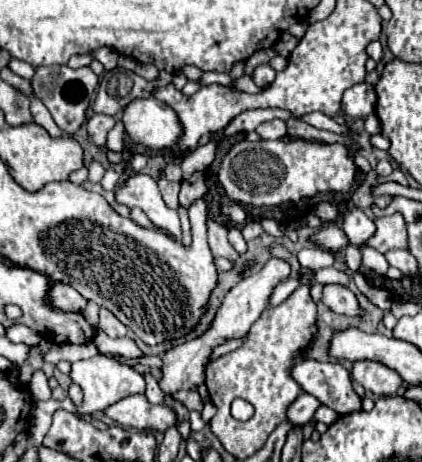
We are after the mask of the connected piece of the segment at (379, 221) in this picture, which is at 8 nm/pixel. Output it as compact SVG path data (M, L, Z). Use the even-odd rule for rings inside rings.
M400 214L374 218L376 232L370 240L366 240L366 246L376 248L378 252L388 252L392 248L406 248L406 222Z

